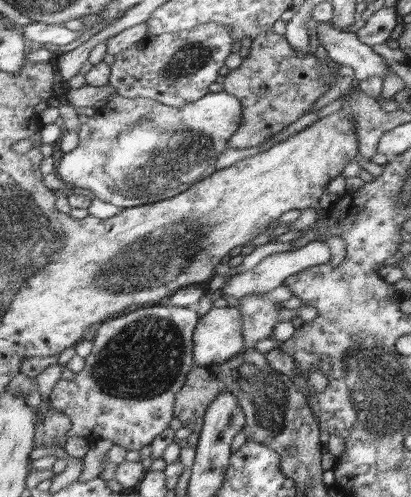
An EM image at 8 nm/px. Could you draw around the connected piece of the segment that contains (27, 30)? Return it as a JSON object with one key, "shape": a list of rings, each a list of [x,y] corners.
{"shape":[[[29,23],[23,28],[23,37],[39,45],[68,45],[79,39],[86,31],[92,28],[86,28],[85,25],[79,32],[69,31],[64,25],[48,25],[43,23]]]}

